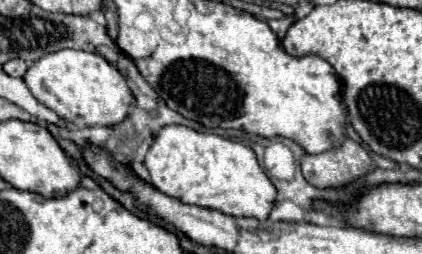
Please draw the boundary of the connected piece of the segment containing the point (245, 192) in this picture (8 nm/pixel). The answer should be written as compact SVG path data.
M164 126L154 136L144 166L150 172L154 188L172 198L180 198L184 204L220 210L228 216L266 220L276 202L276 188L260 168L254 150L218 134L196 132L188 126Z

